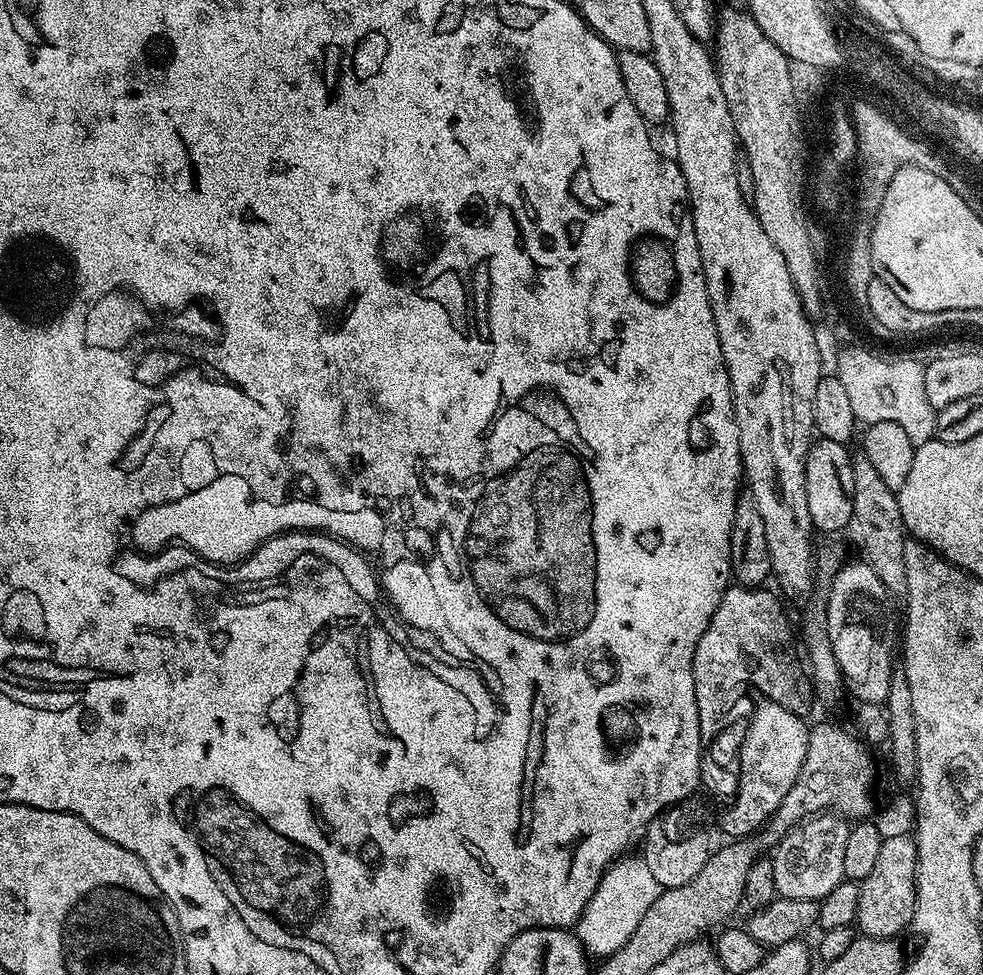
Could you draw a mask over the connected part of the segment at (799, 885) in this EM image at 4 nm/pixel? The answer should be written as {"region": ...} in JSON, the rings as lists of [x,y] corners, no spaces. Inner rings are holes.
{"region":[[[835,814],[813,816],[804,823],[785,834],[771,853],[770,859],[774,866],[774,886],[777,897],[798,898],[799,900],[821,901],[834,886],[844,879],[842,862],[846,859],[846,838],[848,837],[849,821]]]}

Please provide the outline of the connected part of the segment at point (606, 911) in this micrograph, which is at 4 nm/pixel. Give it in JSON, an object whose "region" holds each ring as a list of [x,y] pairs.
{"region":[[[628,854],[611,864],[604,872],[596,893],[590,898],[586,910],[574,926],[577,938],[584,944],[585,952],[596,958],[607,958],[614,954],[638,930],[638,922],[642,922],[642,914],[654,906],[662,891],[660,883],[650,874],[646,862],[639,855]]]}

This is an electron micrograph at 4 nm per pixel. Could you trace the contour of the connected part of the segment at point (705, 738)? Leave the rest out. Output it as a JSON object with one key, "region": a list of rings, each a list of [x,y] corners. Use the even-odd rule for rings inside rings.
{"region":[[[764,586],[728,587],[722,594],[722,602],[718,602],[714,618],[710,618],[710,626],[706,626],[702,638],[698,638],[692,673],[701,745],[714,743],[743,714],[746,698],[740,695],[740,691],[746,682],[757,693],[761,692],[759,695],[763,699],[772,700],[798,717],[807,717],[812,708],[814,685],[801,657],[800,660],[796,657],[792,628],[780,605],[781,597],[766,589]]]}

